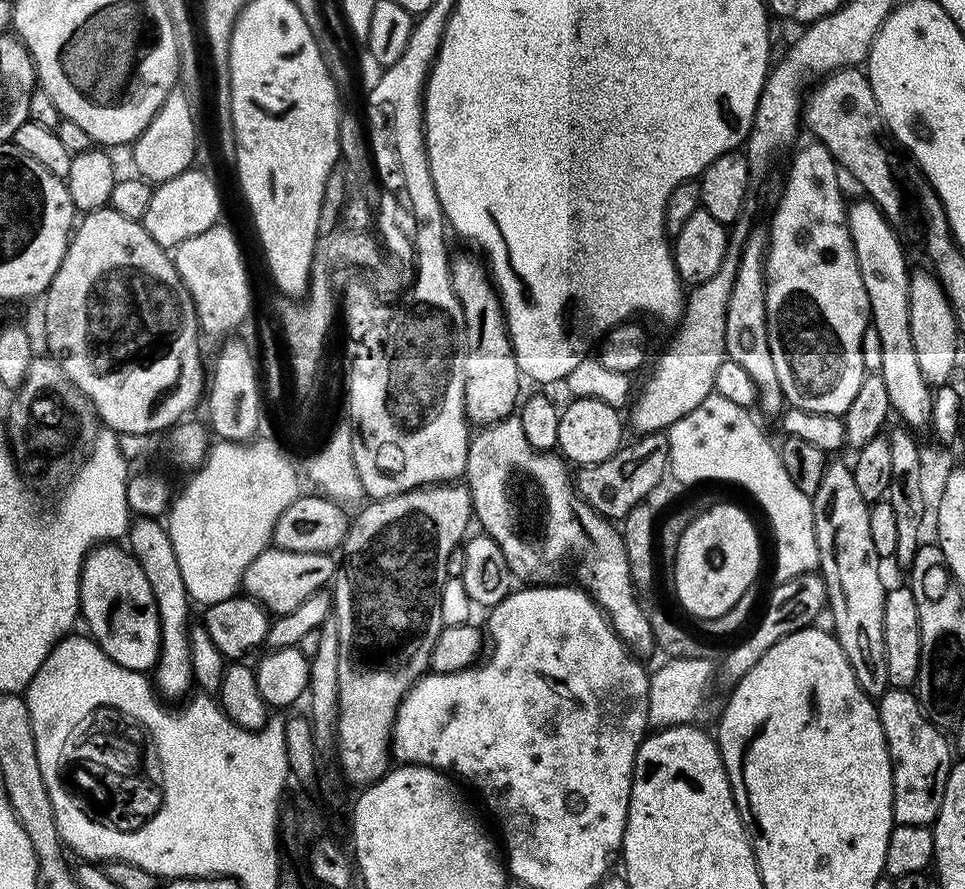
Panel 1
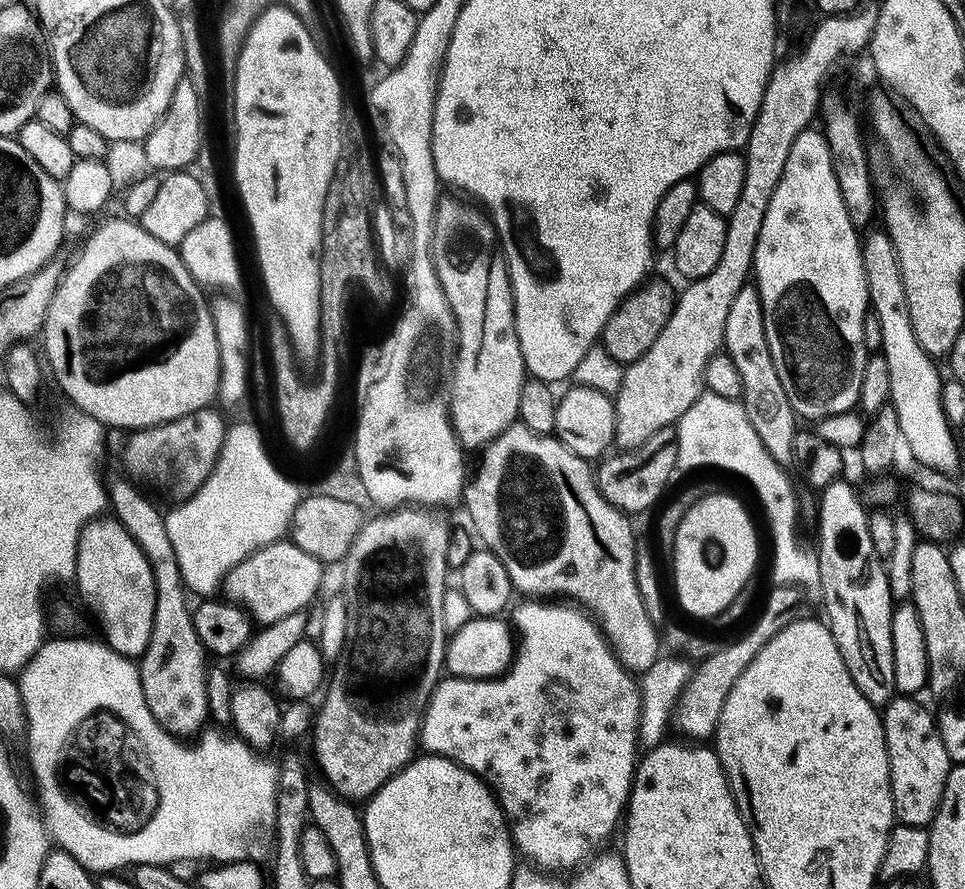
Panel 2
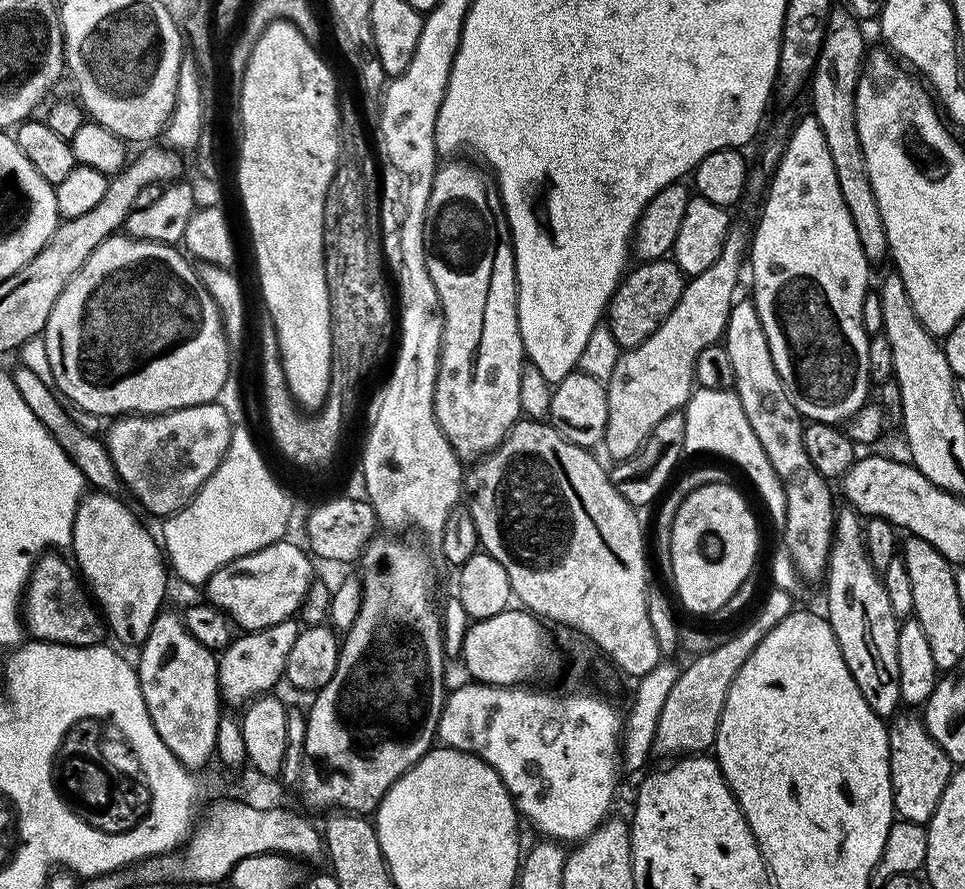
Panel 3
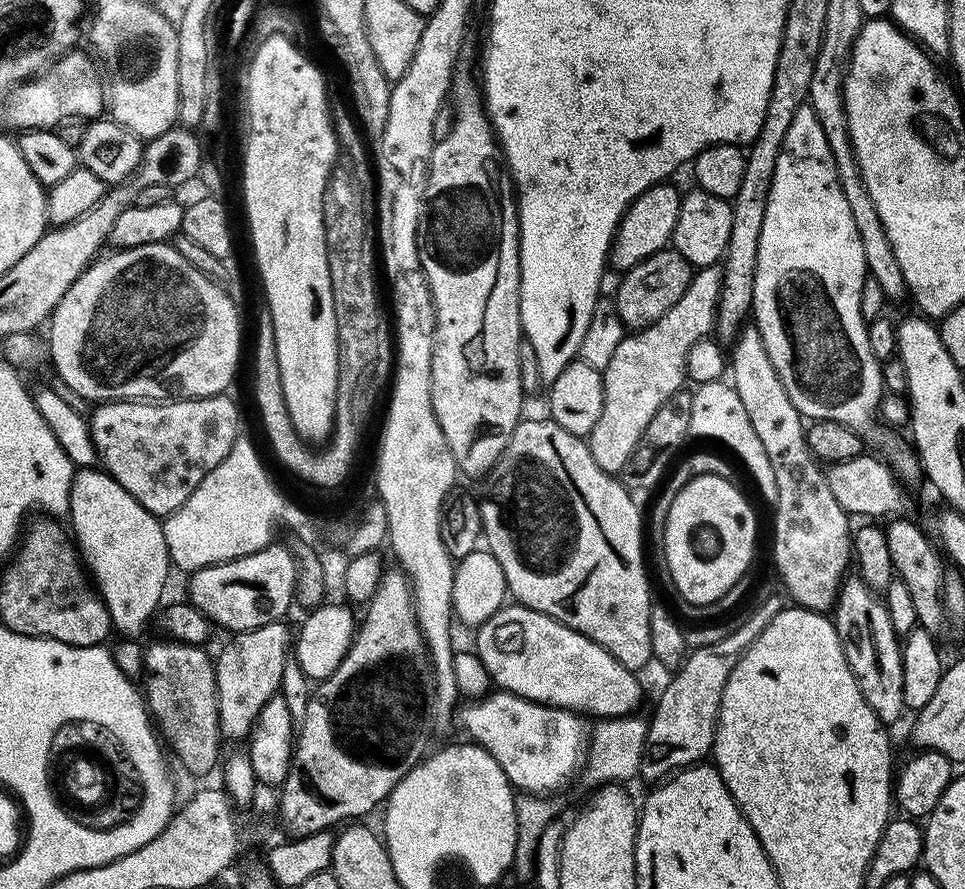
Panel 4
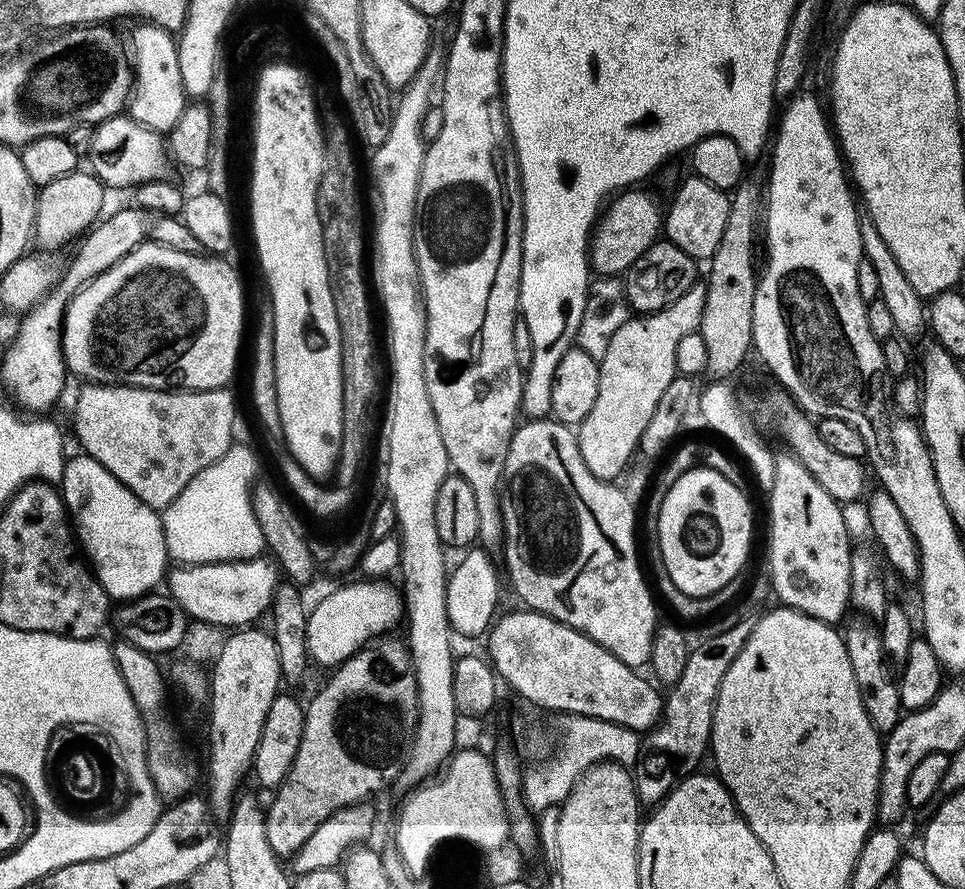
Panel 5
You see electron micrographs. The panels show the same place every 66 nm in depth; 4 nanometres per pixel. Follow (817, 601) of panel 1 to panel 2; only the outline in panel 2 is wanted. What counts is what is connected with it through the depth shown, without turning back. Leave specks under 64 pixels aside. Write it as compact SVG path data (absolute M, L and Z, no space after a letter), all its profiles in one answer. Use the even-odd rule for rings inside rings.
M777 584L770 587L768 592L768 601L764 604L764 609L760 612L760 617L745 630L744 636L737 640L732 640L728 645L717 647L710 658L699 661L692 669L692 676L686 682L682 694L676 698L676 711L674 713L674 728L680 732L685 732L685 737L695 738L697 741L704 740L713 735L720 721L722 706L734 686L738 682L740 675L754 662L756 655L782 630L790 621L797 619L801 615L800 607L805 607L805 597L801 589L795 584ZM697 736L697 737L696 737Z

